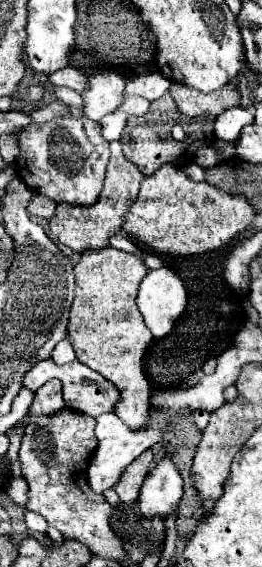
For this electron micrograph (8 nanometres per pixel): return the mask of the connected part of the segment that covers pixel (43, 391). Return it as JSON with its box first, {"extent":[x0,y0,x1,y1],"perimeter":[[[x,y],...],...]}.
{"extent":[28,379,64,415],"perimeter":[[[52,379],[52,381],[44,383],[34,393],[34,401],[32,401],[28,411],[32,415],[54,415],[60,409],[64,409],[64,401],[62,401],[62,395],[60,395],[60,381]]]}

